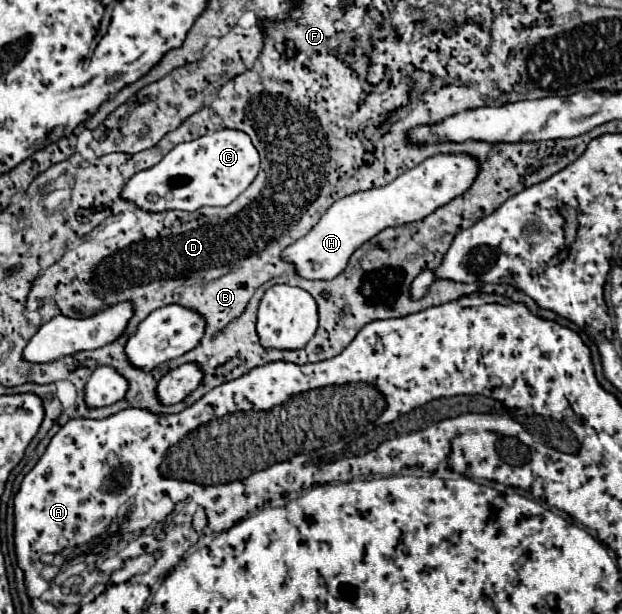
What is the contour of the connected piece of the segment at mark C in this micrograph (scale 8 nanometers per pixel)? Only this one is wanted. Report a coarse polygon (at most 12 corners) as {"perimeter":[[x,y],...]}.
{"perimeter":[[244,131],[176,145],[122,197],[144,211],[230,205],[260,157]]}

